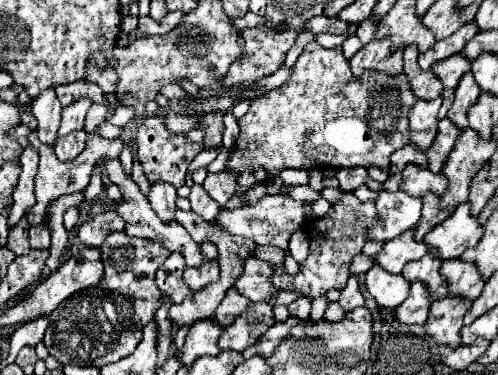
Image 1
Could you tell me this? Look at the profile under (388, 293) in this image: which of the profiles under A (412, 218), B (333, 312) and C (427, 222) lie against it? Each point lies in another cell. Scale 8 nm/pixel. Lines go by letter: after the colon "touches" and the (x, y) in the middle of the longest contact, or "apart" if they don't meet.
A: apart
B: apart
C: apart

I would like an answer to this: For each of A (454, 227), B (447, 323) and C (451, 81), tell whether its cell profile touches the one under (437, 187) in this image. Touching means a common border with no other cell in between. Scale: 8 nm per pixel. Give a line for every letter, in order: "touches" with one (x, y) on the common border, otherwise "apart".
A: apart
B: apart
C: apart

